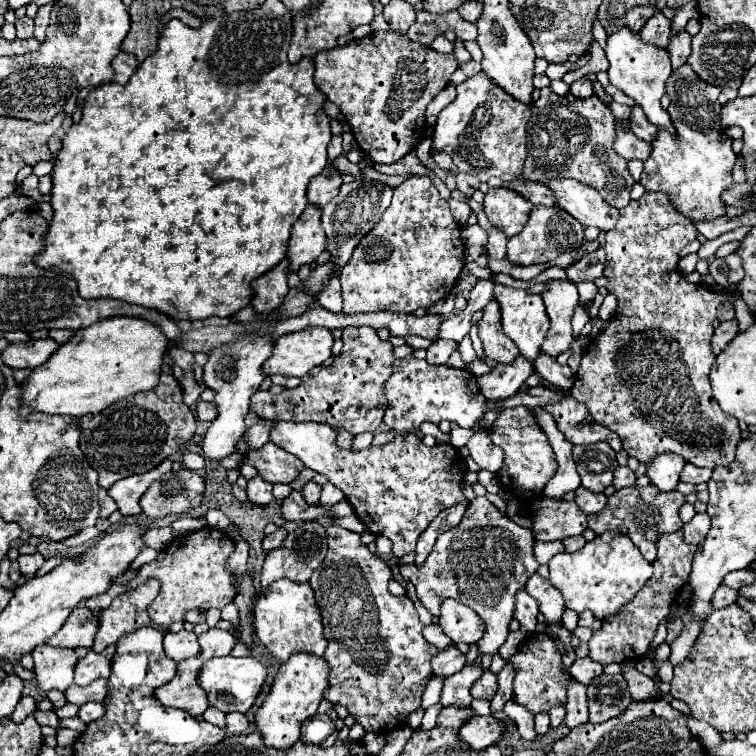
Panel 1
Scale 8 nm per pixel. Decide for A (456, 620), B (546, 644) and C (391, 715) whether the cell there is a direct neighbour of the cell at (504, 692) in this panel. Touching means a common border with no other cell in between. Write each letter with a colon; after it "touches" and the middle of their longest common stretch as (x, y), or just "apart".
A: apart
B: touches (513, 678)
C: apart

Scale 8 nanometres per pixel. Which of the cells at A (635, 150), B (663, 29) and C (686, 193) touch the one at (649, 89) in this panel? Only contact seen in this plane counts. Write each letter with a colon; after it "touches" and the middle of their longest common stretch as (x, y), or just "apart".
A: apart
B: touches (649, 43)
C: touches (672, 123)

